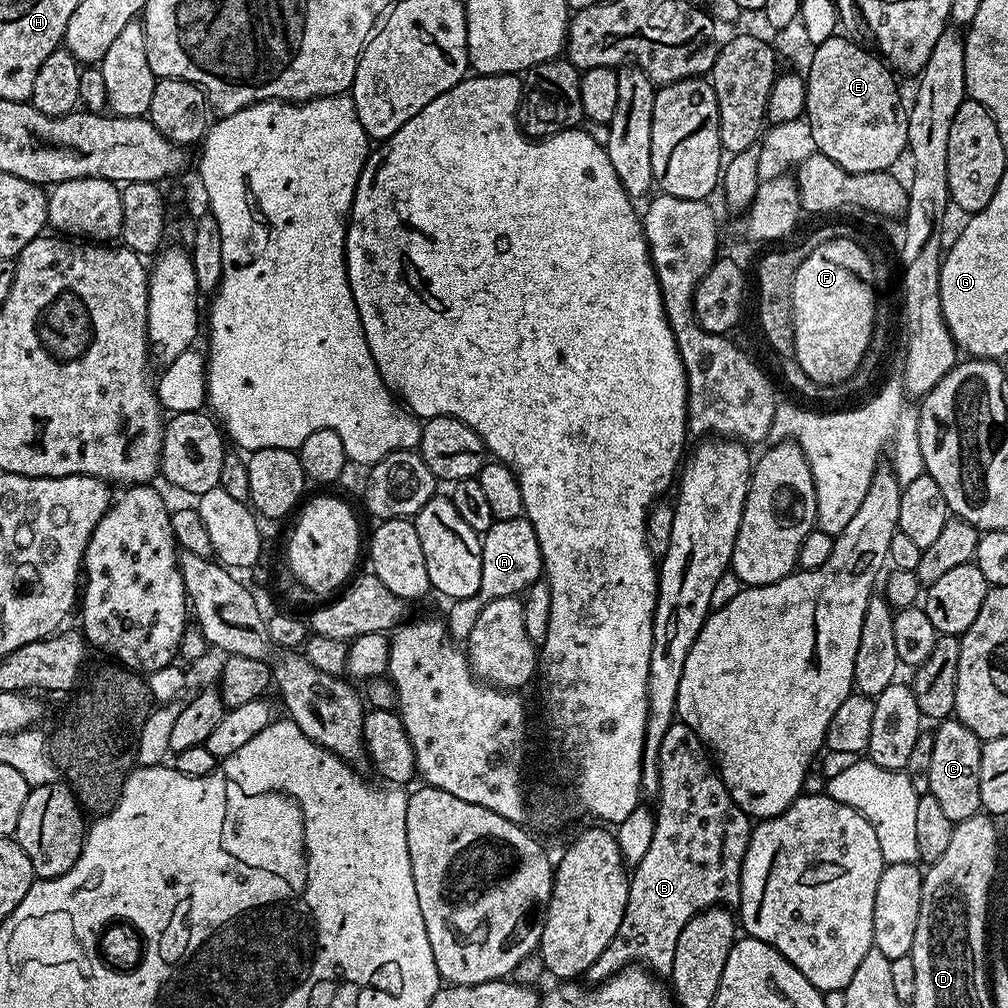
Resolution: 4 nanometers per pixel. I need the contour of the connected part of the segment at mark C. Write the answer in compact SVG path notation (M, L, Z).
M955 718L941 720L934 728L934 755L930 758L930 786L928 792L938 798L946 818L952 820L953 825L961 824L966 818L977 815L981 811L980 791L978 790L978 769L982 767L982 741L971 732L968 727Z

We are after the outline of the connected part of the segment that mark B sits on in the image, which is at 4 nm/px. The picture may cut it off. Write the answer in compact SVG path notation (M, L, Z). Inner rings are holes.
M675 722L666 731L660 750L658 800L660 809L657 807L654 812L654 842L650 842L646 858L642 858L642 862L638 862L631 873L622 926L618 926L618 934L614 934L610 946L598 954L594 966L588 968L587 979L592 979L589 981L603 982L614 973L639 964L656 974L671 973L678 936L696 913L713 906L736 906L740 903L742 862L746 858L754 824L736 805L734 798L730 798L717 765L695 728Z

